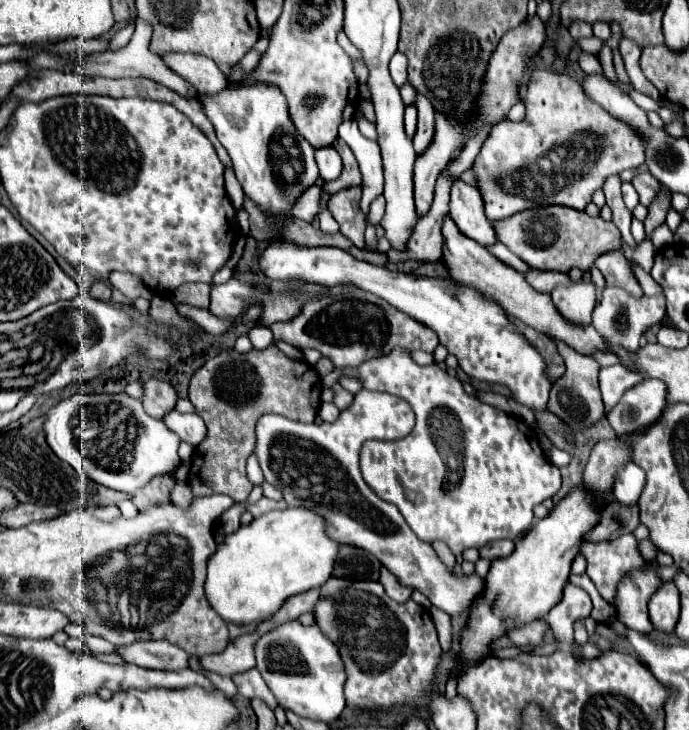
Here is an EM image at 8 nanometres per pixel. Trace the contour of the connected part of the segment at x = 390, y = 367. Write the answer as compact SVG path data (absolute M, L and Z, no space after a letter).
M396 350L396 354L388 354L388 358L372 358L368 364L358 368L336 368L332 374L322 378L322 386L330 388L338 382L340 374L360 374L364 388L388 392L406 400L416 414L416 426L400 440L366 440L362 444L360 470L366 484L382 500L398 506L418 538L430 544L442 540L454 556L460 556L466 548L482 548L484 544L502 538L514 540L528 532L534 522L534 506L560 490L560 470L544 458L544 450L534 428L524 426L504 410L484 404L468 394L462 388L462 382L448 376L436 362L418 366L408 354L400 354L400 350Z

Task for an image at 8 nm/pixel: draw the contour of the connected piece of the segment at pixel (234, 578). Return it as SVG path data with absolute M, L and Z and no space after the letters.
M310 510L268 512L226 536L208 558L206 600L220 618L236 626L270 620L290 596L320 588L330 578L336 550L338 544L324 532L324 520Z

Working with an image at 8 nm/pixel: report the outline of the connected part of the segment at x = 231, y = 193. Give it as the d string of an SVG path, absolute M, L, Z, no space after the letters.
M226 166L224 171L225 190L235 210L242 208L244 200L243 189L238 182L232 166Z

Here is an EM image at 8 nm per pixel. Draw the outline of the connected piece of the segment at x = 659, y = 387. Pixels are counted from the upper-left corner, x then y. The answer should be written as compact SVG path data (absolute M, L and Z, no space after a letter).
M648 378L626 390L626 394L608 414L616 434L630 434L654 424L666 406L666 394L666 384L656 378Z

